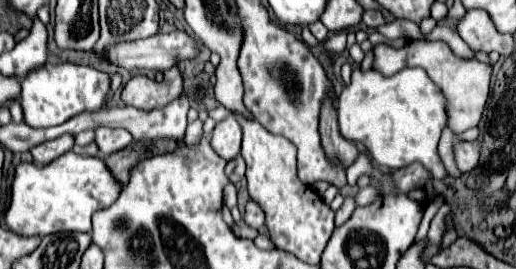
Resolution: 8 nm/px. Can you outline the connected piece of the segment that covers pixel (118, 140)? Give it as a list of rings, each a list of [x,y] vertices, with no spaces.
[[[99,127],[97,131],[95,131],[95,143],[99,145],[99,151],[101,151],[101,155],[111,155],[111,153],[115,153],[115,151],[119,151],[119,149],[123,149],[123,145],[129,145],[131,141],[133,141],[133,137],[131,137],[131,133],[129,131],[115,131],[115,129],[107,129],[107,127]]]

